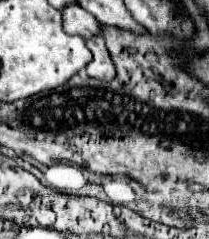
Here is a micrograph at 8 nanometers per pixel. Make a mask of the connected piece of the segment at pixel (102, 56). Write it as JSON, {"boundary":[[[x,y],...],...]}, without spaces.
{"boundary":[[[96,34],[96,38],[86,38],[86,46],[92,52],[92,62],[86,66],[86,74],[96,80],[112,80],[116,70],[104,46],[104,40]]]}

